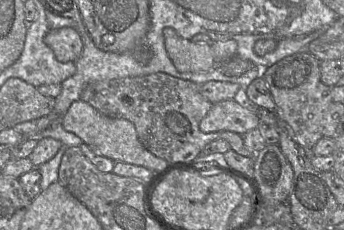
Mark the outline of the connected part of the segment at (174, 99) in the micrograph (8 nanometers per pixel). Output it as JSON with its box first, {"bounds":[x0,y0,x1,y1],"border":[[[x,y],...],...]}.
{"bounds":[80,72,257,165],"border":[[[158,72],[90,83],[83,89],[80,100],[110,118],[132,122],[143,146],[168,163],[180,165],[197,162],[202,159],[204,148],[217,139],[226,140],[233,151],[251,157],[254,161],[257,155],[252,155],[246,149],[242,135],[230,131],[204,133],[200,130],[200,122],[213,104],[202,96],[199,86],[191,81]]]}

